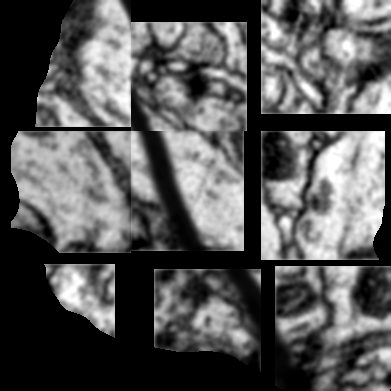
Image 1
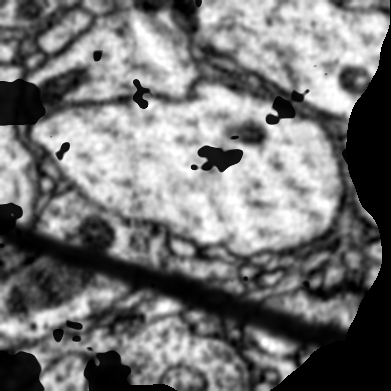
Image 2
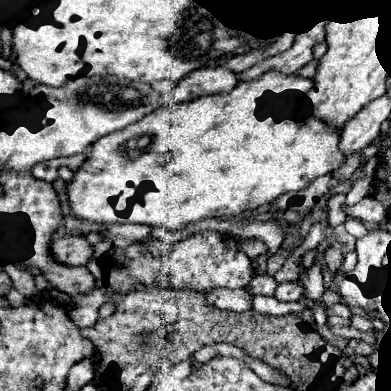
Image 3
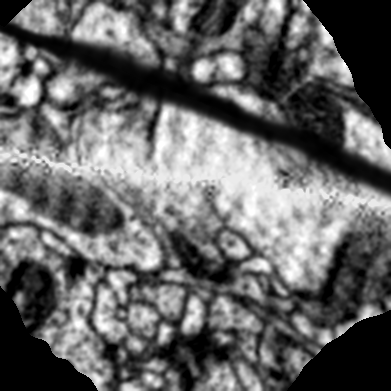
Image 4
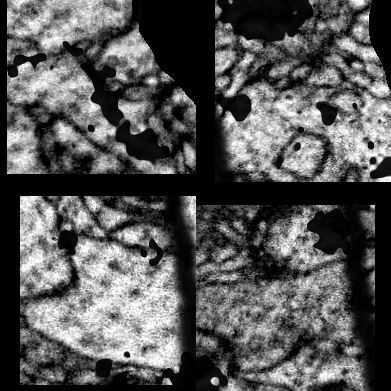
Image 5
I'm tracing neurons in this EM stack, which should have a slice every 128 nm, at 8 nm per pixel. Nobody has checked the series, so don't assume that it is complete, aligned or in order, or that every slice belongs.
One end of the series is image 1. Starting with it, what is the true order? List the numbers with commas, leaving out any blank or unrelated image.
1, 2, 4, 5, 3

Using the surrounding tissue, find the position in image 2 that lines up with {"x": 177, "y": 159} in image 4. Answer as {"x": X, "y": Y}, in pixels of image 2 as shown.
{"x": 118, "y": 184}

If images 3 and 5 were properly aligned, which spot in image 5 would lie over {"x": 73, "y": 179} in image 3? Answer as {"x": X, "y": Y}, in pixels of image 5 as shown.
{"x": 22, "y": 134}

